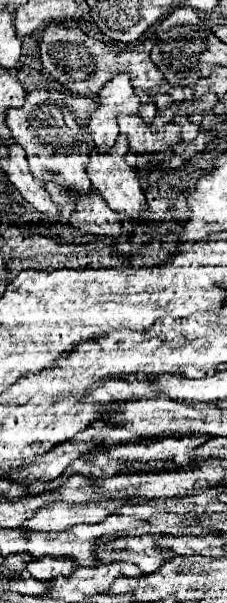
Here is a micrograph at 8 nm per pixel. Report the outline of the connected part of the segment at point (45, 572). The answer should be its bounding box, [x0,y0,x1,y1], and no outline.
[27,556,75,581]

